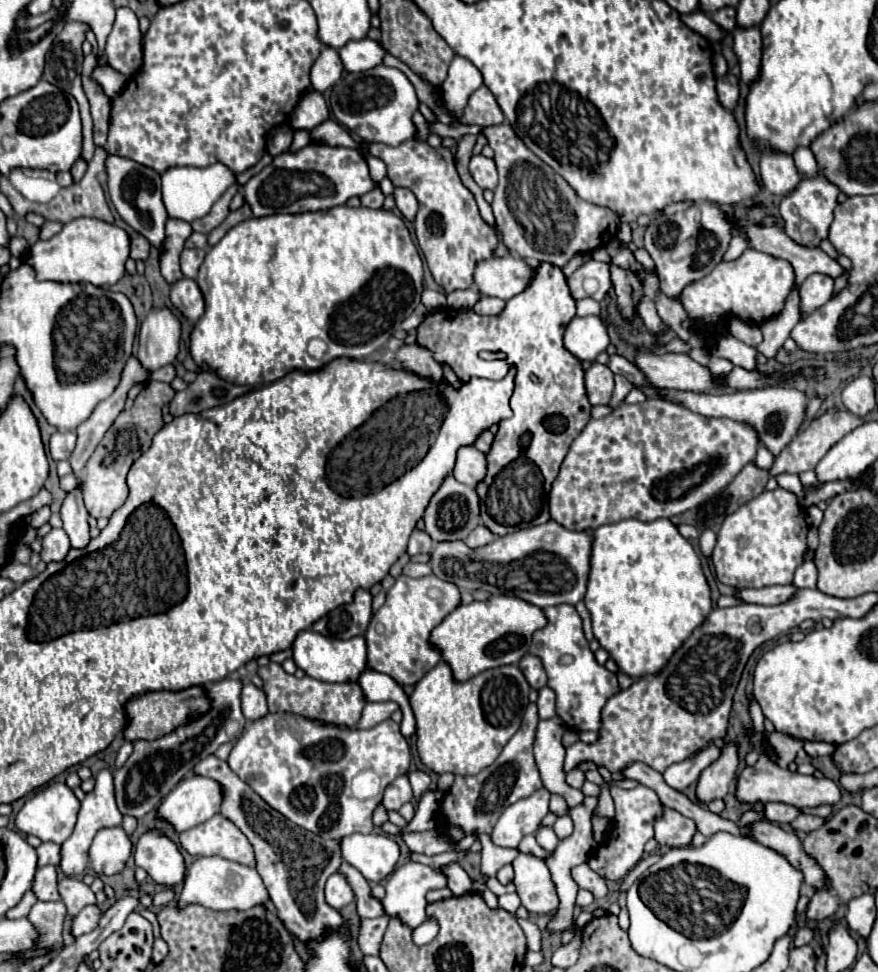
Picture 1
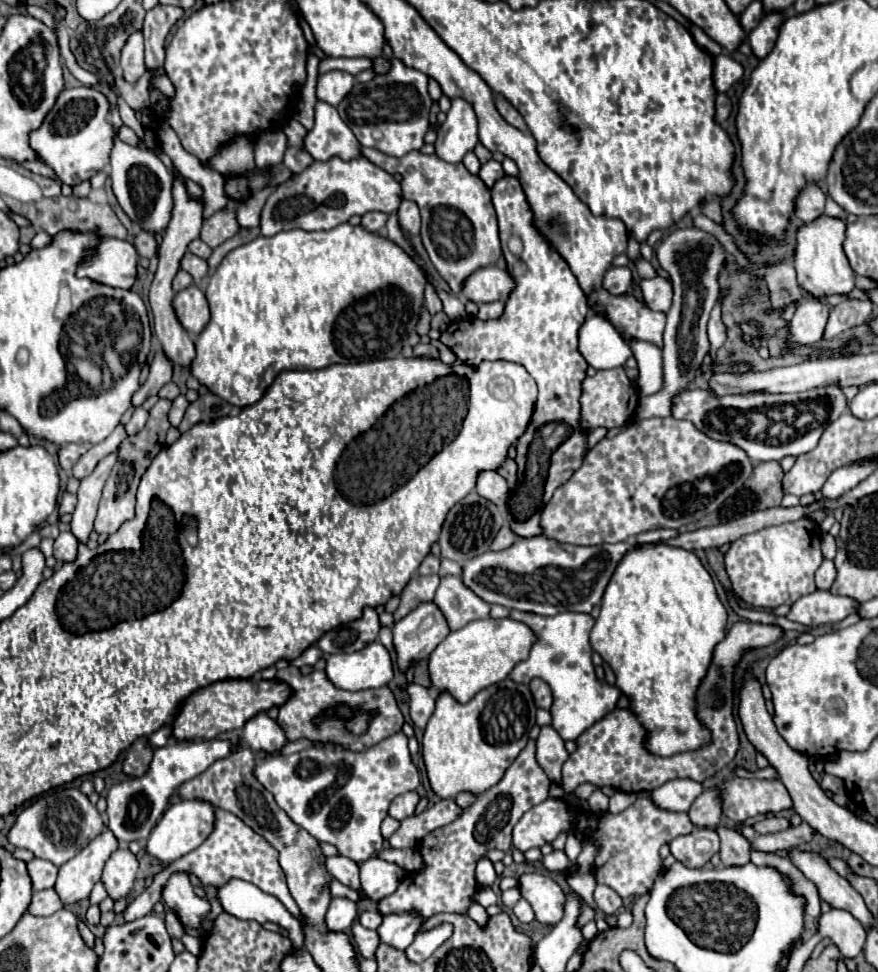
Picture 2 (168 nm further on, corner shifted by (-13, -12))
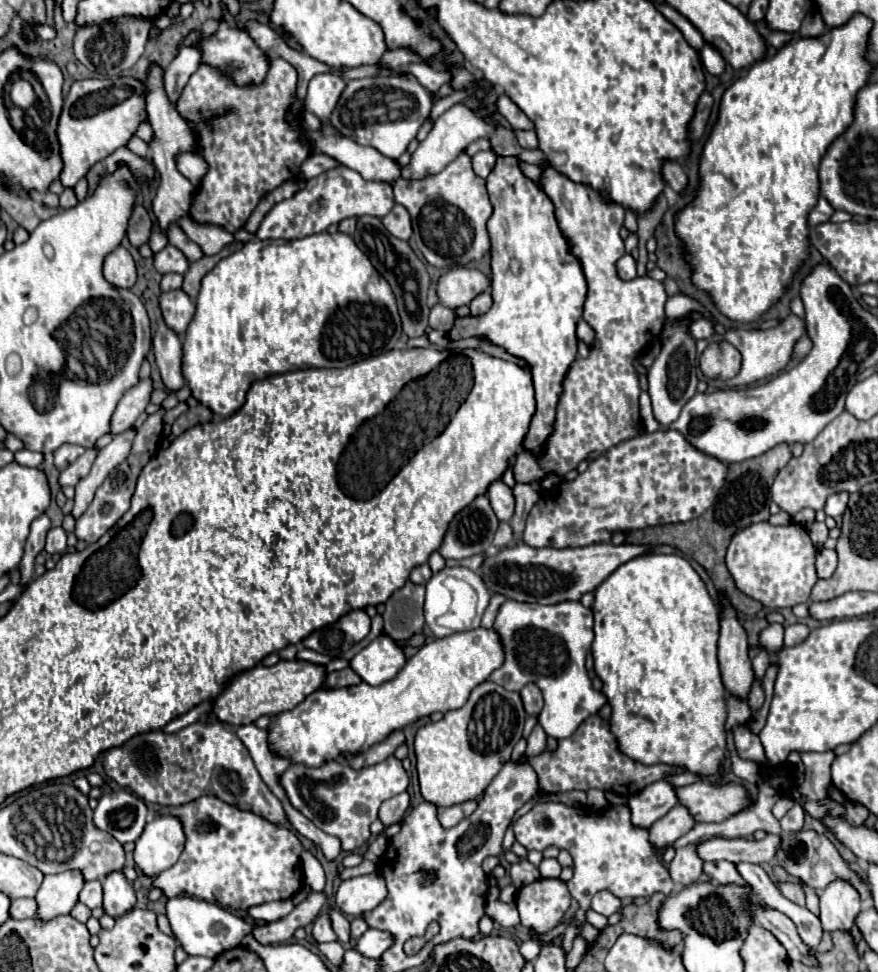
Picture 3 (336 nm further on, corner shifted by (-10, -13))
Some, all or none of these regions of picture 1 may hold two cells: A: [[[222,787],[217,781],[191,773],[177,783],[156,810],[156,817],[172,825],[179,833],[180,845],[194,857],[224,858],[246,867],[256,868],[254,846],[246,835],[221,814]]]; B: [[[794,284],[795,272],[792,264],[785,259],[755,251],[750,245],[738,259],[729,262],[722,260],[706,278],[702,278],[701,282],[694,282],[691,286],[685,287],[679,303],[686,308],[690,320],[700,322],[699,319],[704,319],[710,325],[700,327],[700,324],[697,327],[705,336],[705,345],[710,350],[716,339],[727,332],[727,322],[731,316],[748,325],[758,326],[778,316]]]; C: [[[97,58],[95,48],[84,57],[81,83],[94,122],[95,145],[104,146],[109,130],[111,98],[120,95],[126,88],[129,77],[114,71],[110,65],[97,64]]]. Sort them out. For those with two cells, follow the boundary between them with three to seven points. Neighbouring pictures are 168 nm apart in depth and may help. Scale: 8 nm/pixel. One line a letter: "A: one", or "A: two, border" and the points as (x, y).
A: two, border (220, 812), (216, 812), (203, 822), (179, 833)
B: one
C: two, border (97, 64), (93, 68), (92, 77), (110, 98)

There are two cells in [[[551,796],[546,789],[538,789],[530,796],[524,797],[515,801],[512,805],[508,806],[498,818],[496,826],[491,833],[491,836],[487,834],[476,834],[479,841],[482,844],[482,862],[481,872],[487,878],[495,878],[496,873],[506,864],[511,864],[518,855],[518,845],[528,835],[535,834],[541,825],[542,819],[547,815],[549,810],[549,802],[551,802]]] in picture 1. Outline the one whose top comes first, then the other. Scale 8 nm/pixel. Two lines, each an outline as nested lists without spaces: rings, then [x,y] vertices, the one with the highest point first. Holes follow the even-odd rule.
[[[541,788],[508,806],[491,833],[492,842],[500,847],[518,848],[520,841],[538,830],[549,810],[551,796]]]
[[[476,834],[482,844],[481,872],[487,878],[495,878],[496,873],[506,864],[511,864],[518,855],[518,848],[500,847],[487,834]]]

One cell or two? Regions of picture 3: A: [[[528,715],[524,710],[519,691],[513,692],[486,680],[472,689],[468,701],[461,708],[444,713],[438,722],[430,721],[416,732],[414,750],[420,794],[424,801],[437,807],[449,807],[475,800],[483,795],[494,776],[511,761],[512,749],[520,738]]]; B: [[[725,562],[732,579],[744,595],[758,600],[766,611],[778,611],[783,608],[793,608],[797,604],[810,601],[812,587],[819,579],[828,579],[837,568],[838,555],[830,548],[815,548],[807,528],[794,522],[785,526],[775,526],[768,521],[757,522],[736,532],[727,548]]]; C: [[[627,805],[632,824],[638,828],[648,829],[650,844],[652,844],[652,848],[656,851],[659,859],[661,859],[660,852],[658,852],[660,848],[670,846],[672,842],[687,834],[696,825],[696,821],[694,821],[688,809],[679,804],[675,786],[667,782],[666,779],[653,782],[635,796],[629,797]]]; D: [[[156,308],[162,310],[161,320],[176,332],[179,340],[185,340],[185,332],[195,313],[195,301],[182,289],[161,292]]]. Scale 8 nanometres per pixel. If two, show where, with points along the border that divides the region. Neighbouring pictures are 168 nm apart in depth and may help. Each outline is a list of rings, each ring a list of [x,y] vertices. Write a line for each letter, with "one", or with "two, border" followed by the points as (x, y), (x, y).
A: one
B: two, border (818, 549), (814, 562), (818, 579)
C: two, border (678, 804), (656, 819), (647, 828)
D: one

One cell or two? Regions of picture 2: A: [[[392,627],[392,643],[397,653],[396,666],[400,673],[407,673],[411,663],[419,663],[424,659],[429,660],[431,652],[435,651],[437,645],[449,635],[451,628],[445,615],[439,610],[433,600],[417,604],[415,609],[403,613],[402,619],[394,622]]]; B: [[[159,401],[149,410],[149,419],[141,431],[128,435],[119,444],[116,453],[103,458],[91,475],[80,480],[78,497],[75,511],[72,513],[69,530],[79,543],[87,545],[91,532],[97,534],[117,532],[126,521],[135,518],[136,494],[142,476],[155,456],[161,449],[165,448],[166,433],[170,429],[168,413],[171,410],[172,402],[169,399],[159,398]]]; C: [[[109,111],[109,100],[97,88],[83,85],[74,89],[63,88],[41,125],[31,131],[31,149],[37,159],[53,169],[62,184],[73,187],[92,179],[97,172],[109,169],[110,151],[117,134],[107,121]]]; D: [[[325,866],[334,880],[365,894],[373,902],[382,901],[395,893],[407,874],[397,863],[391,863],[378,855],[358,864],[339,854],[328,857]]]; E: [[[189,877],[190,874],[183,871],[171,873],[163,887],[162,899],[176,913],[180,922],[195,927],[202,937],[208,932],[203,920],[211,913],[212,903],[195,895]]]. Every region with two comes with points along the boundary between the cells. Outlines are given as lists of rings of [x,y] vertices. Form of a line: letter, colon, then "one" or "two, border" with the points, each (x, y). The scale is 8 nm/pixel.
A: one
B: two, border (116, 453), (116, 460), (101, 489), (93, 522), (94, 530)
C: one
D: two, border (358, 864), (359, 878), (361, 892)
E: one

